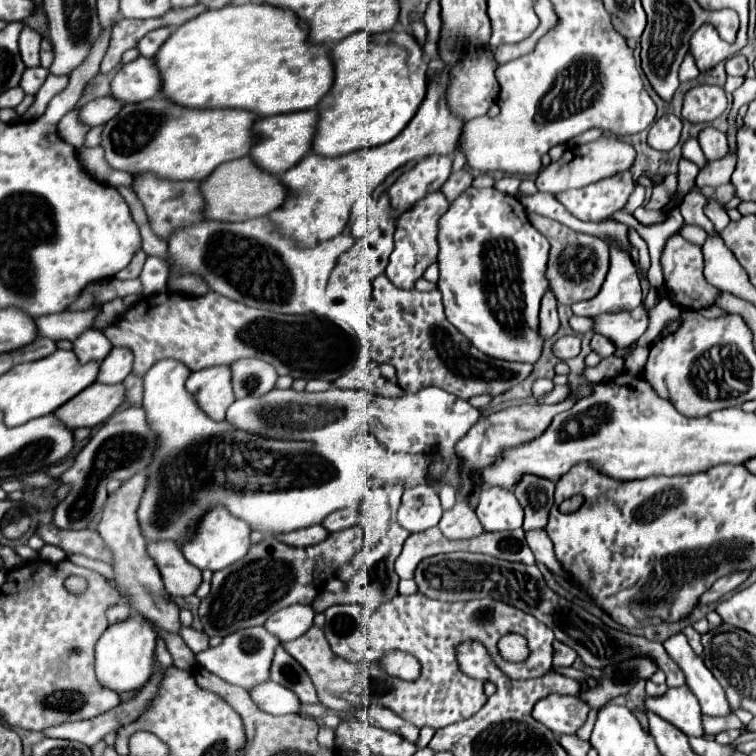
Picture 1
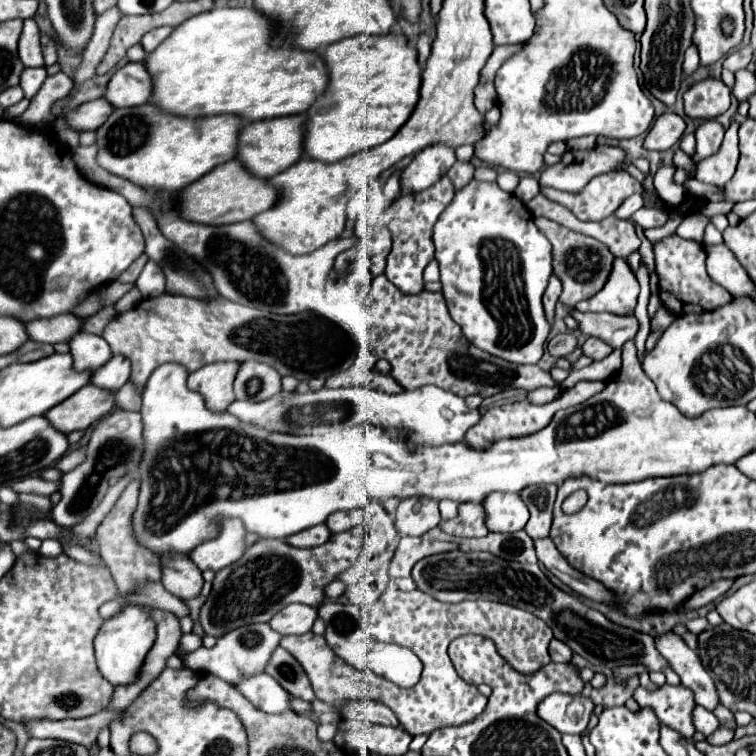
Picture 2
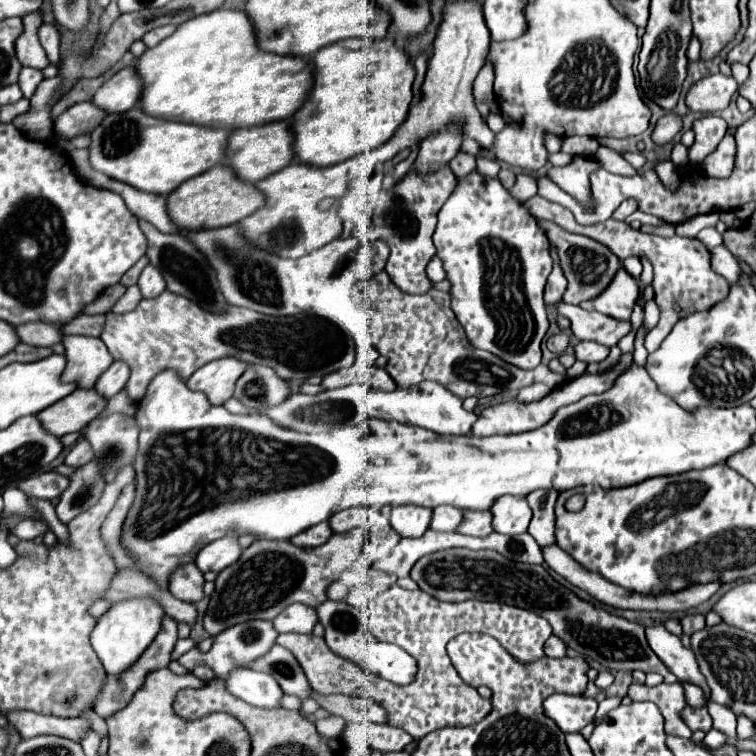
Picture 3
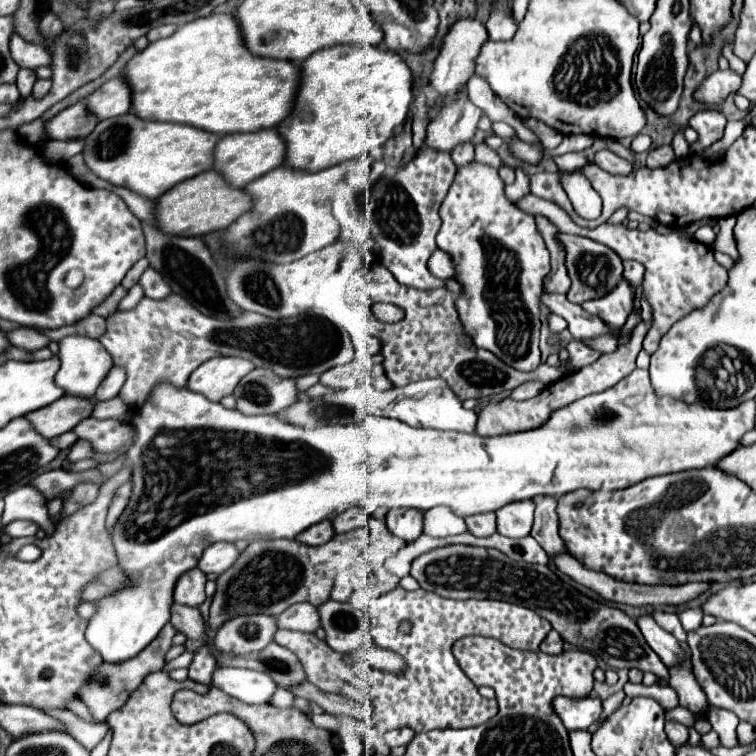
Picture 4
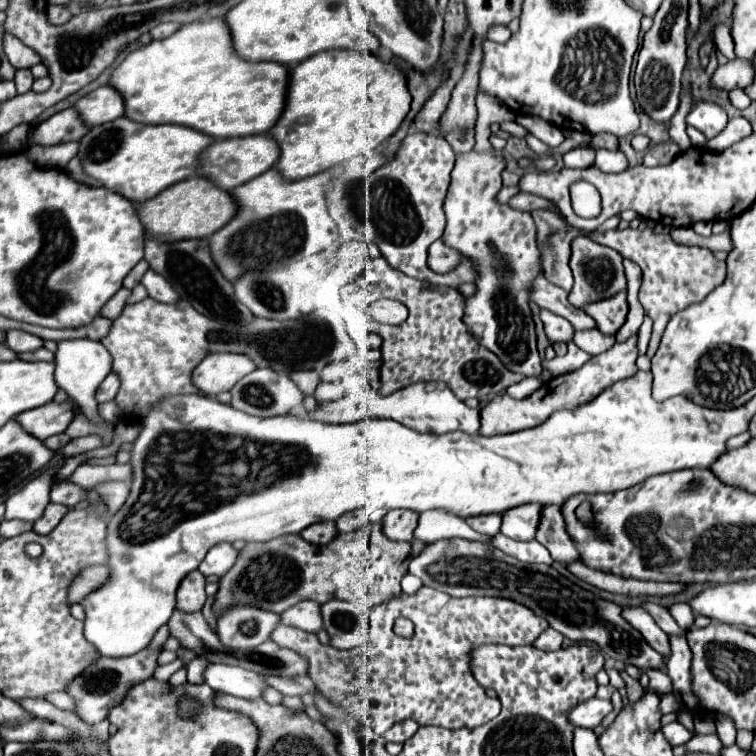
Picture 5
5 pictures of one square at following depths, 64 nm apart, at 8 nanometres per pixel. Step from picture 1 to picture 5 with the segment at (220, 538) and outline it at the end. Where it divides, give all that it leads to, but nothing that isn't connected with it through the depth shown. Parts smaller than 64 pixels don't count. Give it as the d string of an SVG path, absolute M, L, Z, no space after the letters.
M220 542L220 544L216 544L216 546L212 546L212 548L208 550L208 554L206 554L206 558L202 560L202 564L198 566L198 570L200 570L204 576L214 574L214 576L222 578L222 576L234 566L236 556L238 556L238 552L236 552L236 548L234 548L232 544Z

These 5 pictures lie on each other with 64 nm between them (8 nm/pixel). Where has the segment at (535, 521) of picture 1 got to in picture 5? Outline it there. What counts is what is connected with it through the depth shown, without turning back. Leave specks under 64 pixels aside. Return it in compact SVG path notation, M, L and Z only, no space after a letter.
M544 508L542 510L542 520L540 528L536 532L536 540L548 548L554 560L562 564L572 564L572 562L582 562L582 556L574 544L574 540L566 532L566 524L562 518L560 508Z

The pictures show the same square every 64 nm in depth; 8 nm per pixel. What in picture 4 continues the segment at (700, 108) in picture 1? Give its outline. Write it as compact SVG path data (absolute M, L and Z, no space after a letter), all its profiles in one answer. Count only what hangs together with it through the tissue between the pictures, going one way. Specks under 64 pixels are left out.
M732 68L716 70L700 84L700 88L696 90L696 98L708 104L718 104L728 94L734 94L740 86L742 86L742 76L736 74Z

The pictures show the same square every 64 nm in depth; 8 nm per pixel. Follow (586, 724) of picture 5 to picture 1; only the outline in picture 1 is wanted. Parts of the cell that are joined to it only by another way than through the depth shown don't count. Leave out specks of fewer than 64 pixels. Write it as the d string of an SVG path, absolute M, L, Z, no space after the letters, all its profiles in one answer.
M550 694L534 706L532 716L556 734L576 734L584 726L588 712L590 706L578 696Z

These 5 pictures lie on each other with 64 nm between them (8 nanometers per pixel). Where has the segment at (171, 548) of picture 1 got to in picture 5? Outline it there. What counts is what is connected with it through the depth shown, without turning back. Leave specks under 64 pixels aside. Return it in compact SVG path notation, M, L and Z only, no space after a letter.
M194 570L190 572L182 582L180 582L180 588L178 588L178 594L176 594L176 608L180 612L200 612L204 602L206 602L206 592L204 592L204 576Z

